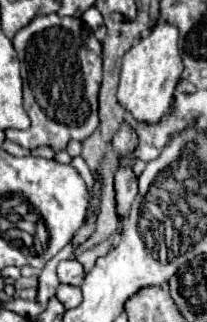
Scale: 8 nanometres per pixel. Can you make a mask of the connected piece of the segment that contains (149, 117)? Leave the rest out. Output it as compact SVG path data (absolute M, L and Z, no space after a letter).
M166 21L156 23L150 35L136 41L122 59L122 75L118 87L118 101L138 119L154 123L168 113L174 101L174 89L182 73L182 61L178 55L178 29Z

